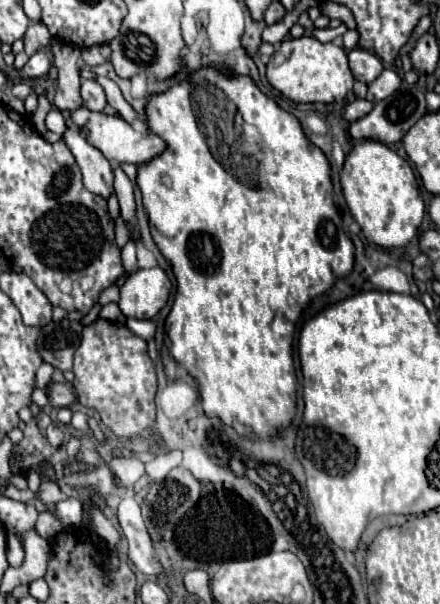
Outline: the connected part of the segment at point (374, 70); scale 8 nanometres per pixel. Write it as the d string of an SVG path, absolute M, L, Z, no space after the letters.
M363 48L349 50L347 58L349 58L349 68L351 68L355 80L361 80L365 84L375 80L379 76L379 72L383 70L383 62L373 52L363 50Z

